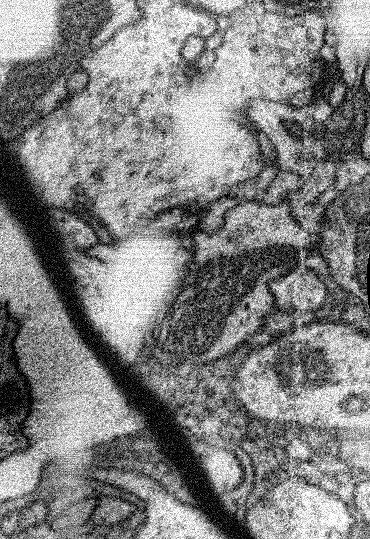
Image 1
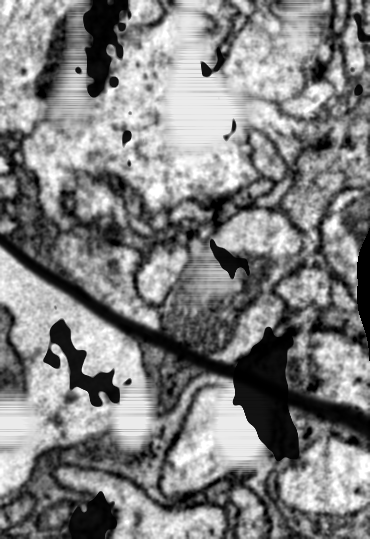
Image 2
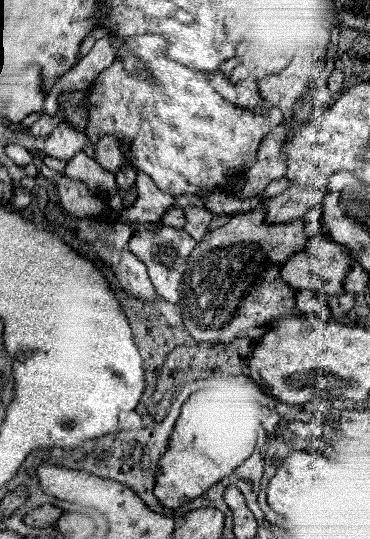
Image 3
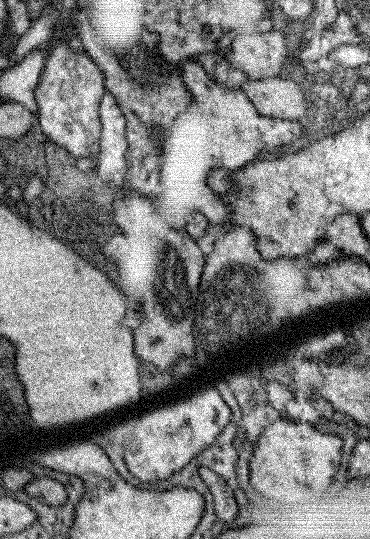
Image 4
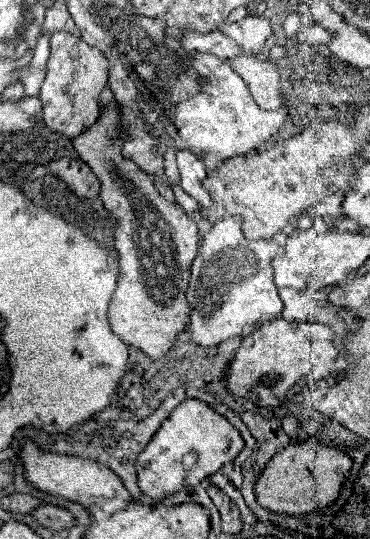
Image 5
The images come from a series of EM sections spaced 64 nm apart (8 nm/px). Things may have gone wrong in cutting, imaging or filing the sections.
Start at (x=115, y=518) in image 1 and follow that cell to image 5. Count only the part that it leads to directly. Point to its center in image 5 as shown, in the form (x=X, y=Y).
(x=52, y=517)

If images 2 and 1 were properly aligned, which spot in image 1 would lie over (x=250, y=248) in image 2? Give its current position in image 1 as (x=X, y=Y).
(x=244, y=245)

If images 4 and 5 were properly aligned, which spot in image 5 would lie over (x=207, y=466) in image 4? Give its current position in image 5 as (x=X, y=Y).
(x=219, y=488)

